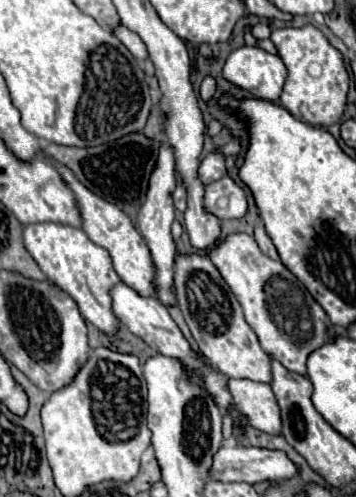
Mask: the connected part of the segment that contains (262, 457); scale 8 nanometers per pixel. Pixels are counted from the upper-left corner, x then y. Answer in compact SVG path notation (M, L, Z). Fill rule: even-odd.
M221 447L213 461L213 479L217 481L287 481L299 473L299 467L279 449L263 447Z

